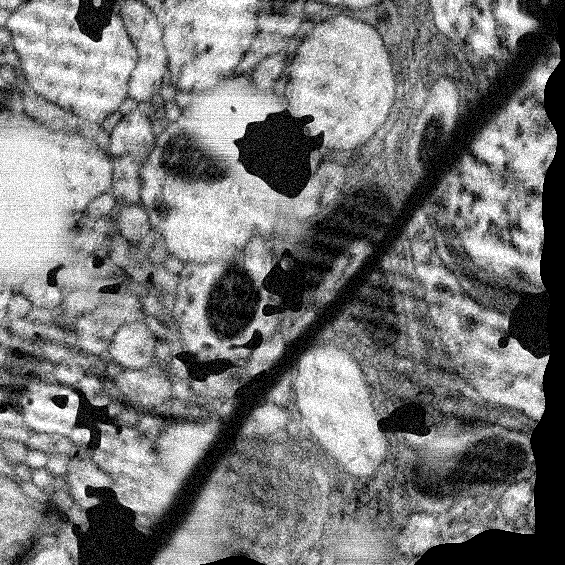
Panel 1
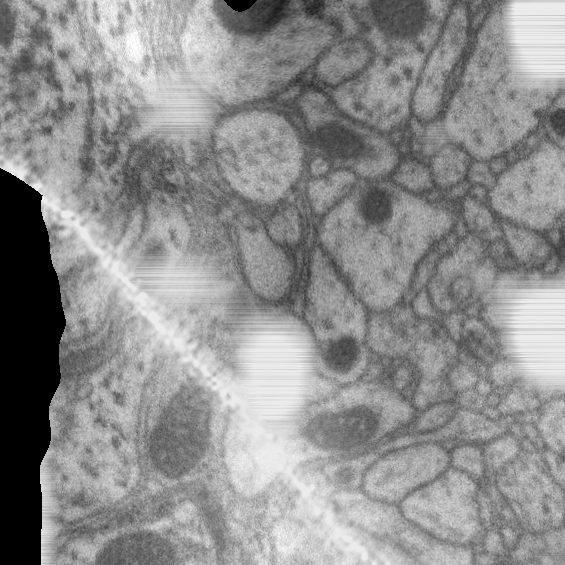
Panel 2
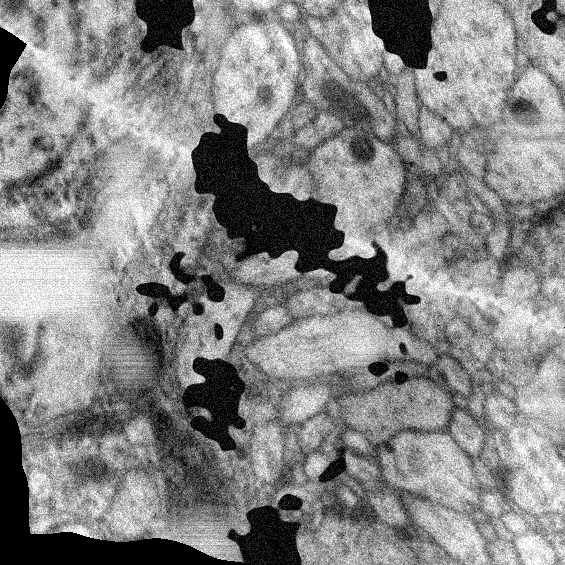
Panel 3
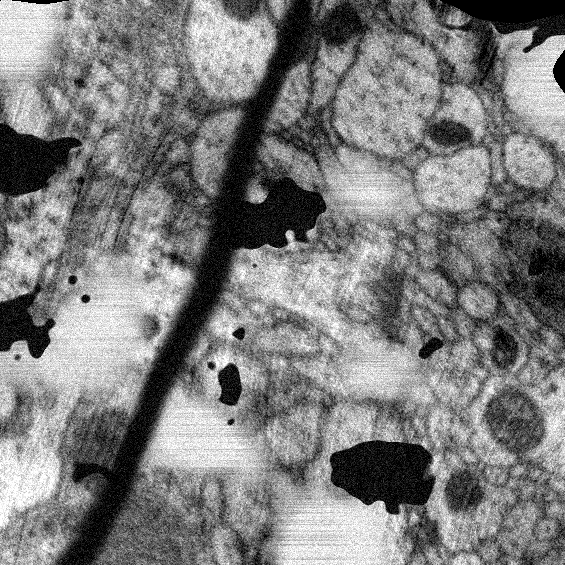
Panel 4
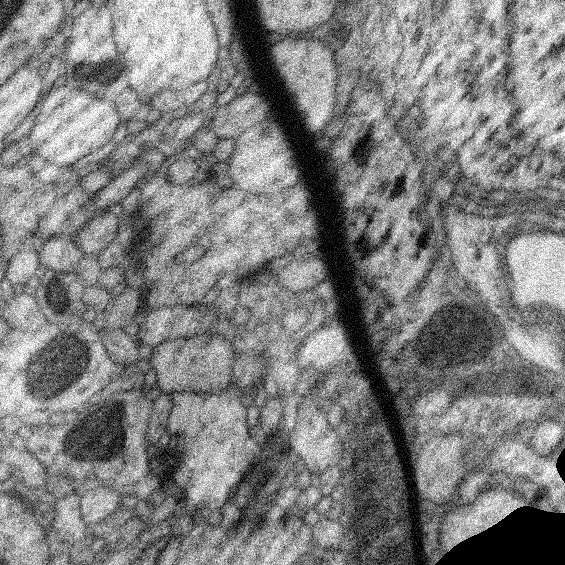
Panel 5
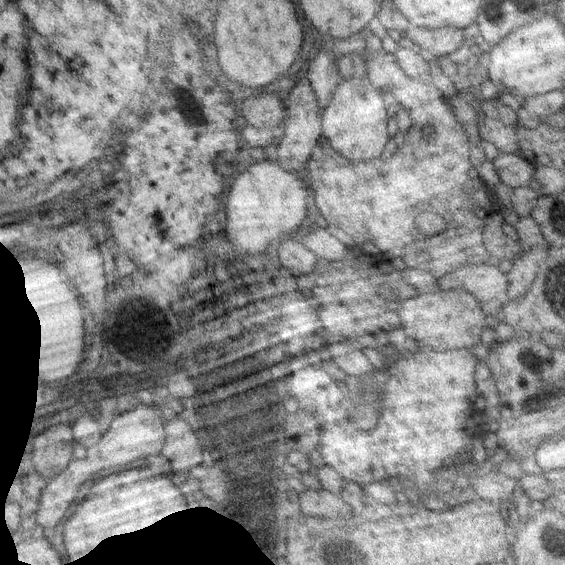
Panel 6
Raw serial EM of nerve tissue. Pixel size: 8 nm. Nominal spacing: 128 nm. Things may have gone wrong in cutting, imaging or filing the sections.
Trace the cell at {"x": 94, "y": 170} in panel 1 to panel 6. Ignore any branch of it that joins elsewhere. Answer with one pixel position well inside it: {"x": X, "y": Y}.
{"x": 535, "y": 59}

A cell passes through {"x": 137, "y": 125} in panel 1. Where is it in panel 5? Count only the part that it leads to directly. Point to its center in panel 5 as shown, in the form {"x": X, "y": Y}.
{"x": 168, "y": 101}

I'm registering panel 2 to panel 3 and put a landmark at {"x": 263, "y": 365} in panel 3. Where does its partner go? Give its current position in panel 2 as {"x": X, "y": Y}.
{"x": 291, "y": 438}

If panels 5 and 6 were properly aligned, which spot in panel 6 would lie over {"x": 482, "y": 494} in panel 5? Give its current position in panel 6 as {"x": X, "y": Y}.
{"x": 136, "y": 479}

